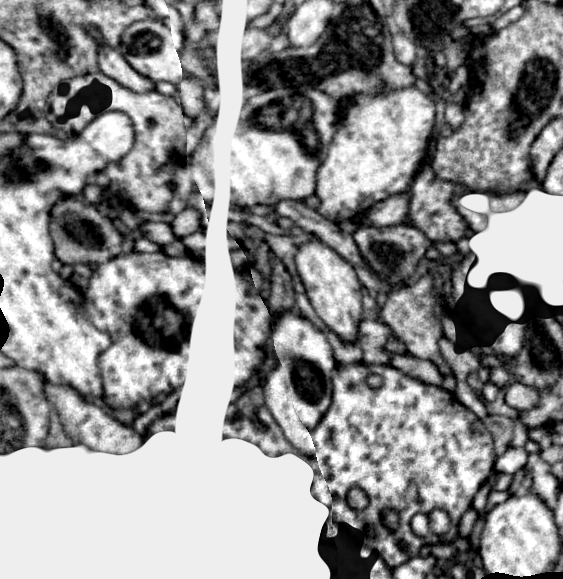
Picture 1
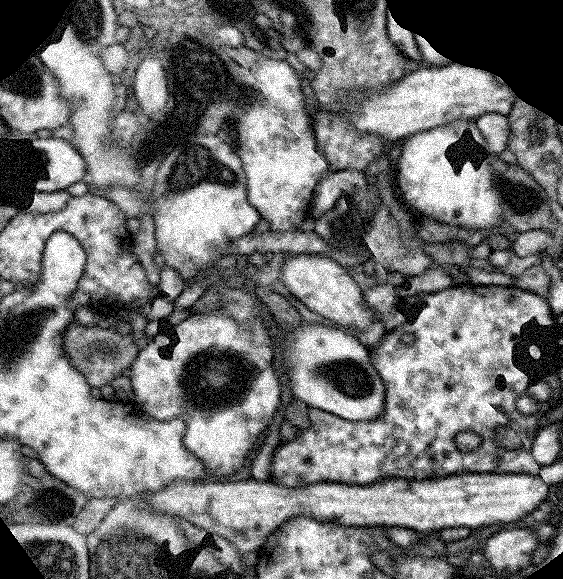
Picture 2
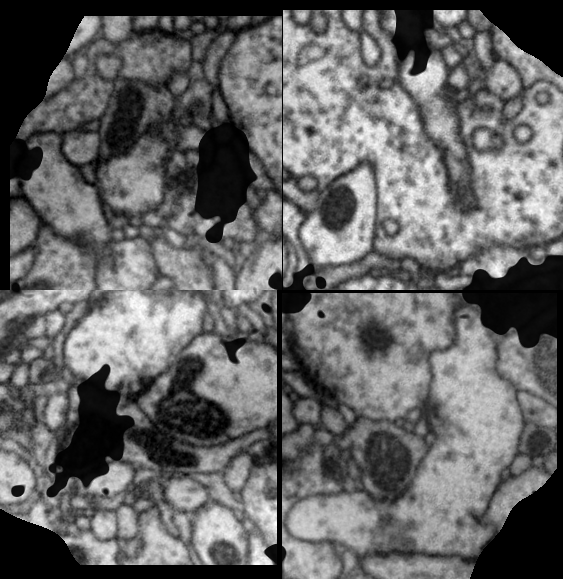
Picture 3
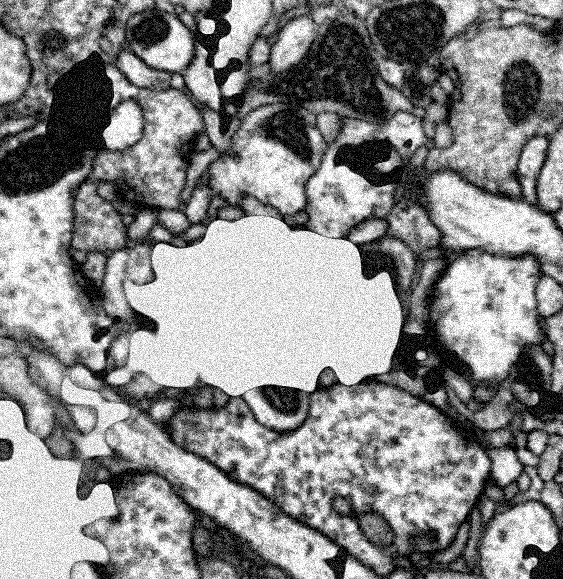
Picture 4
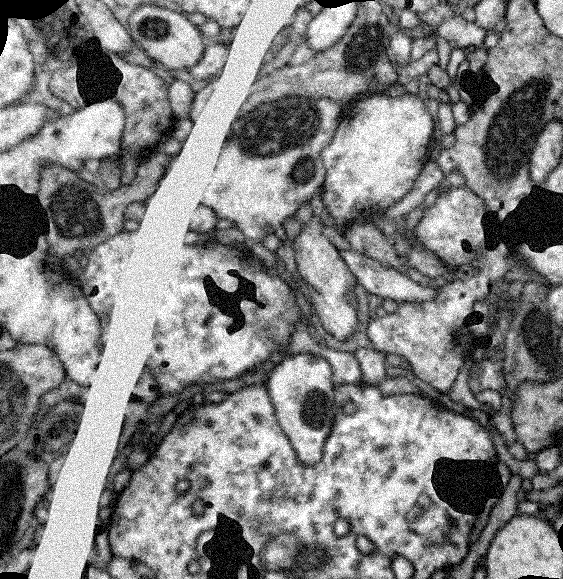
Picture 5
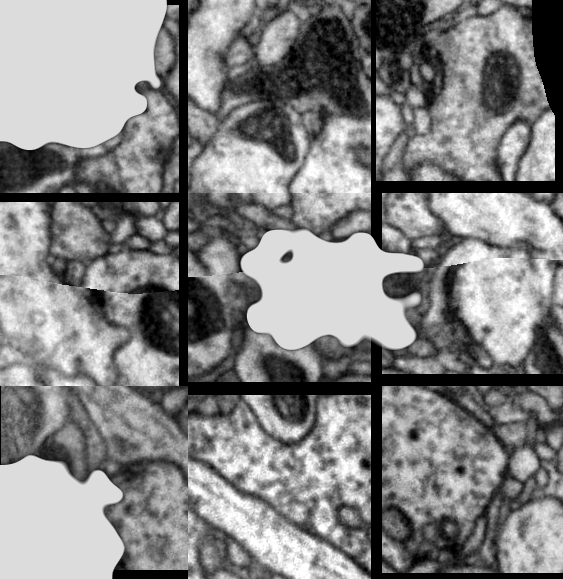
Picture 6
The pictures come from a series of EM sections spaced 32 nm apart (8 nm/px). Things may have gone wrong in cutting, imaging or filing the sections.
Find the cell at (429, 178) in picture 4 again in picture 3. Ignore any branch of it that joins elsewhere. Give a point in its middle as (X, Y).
(68, 205)

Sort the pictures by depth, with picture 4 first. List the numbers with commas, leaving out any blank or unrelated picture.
4, 6, 2, 1, 3, 5

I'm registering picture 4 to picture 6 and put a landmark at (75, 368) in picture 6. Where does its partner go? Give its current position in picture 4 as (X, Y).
(73, 360)

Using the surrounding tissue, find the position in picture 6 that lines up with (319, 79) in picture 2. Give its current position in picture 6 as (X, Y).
(416, 140)

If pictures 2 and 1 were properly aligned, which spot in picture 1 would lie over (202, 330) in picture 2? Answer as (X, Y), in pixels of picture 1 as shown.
(183, 276)

